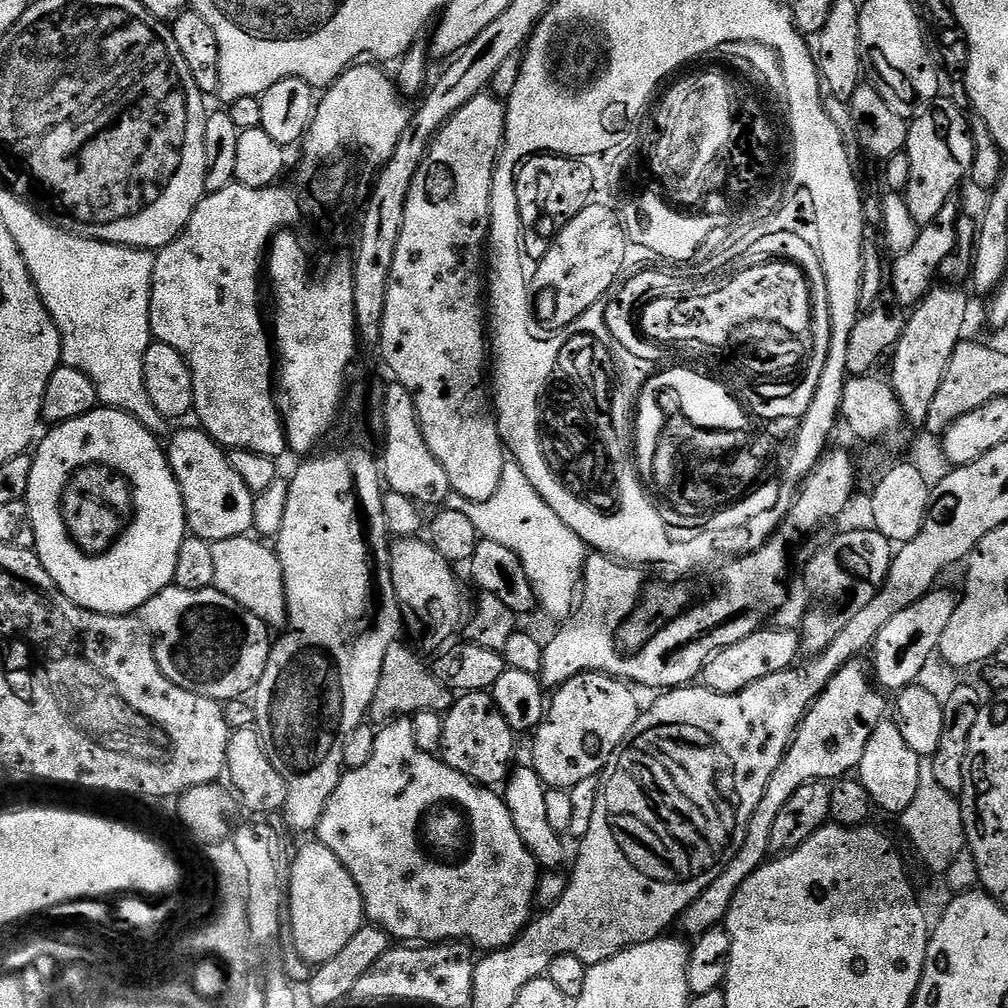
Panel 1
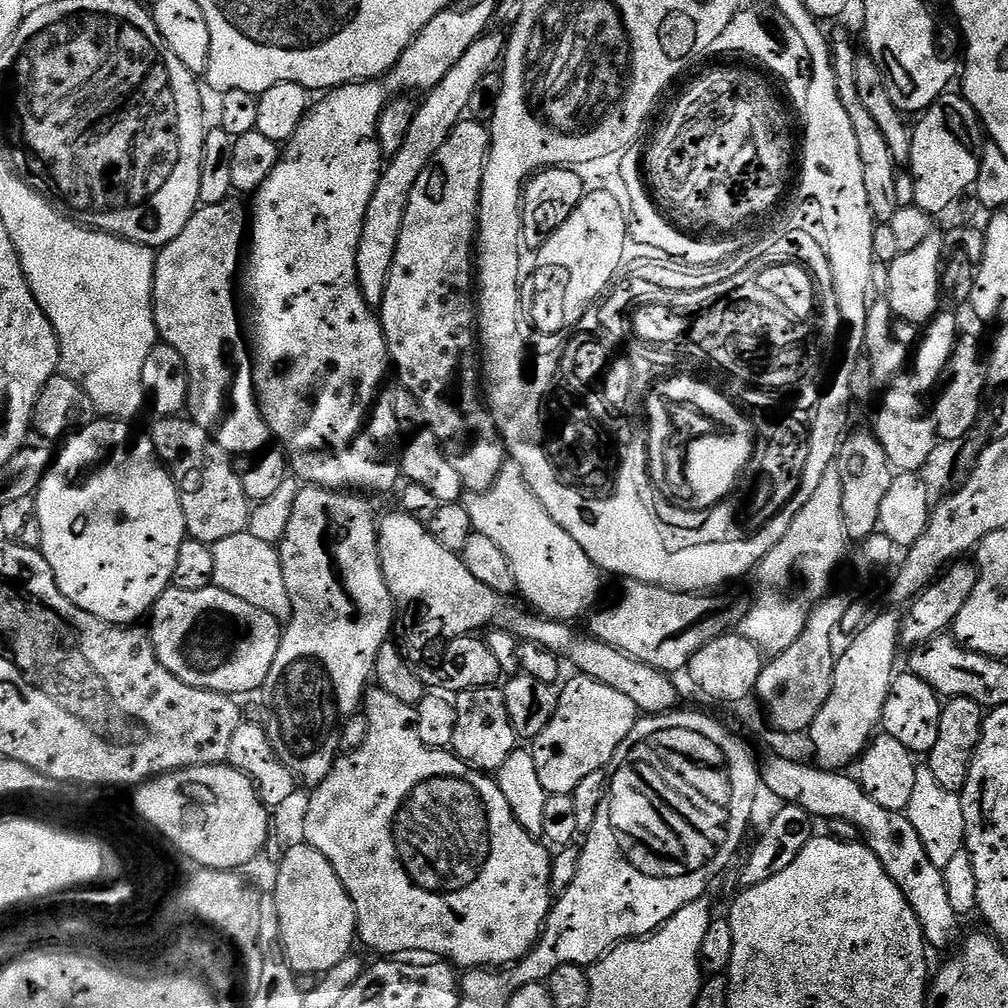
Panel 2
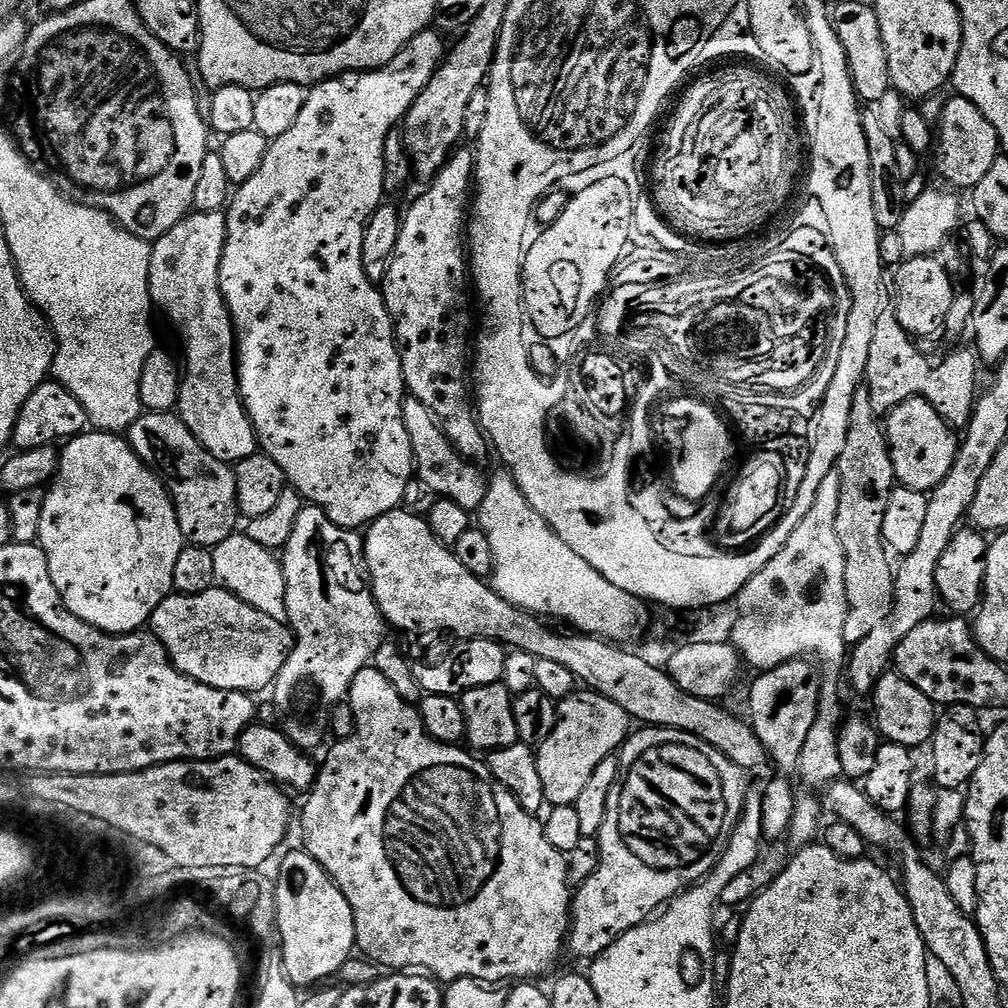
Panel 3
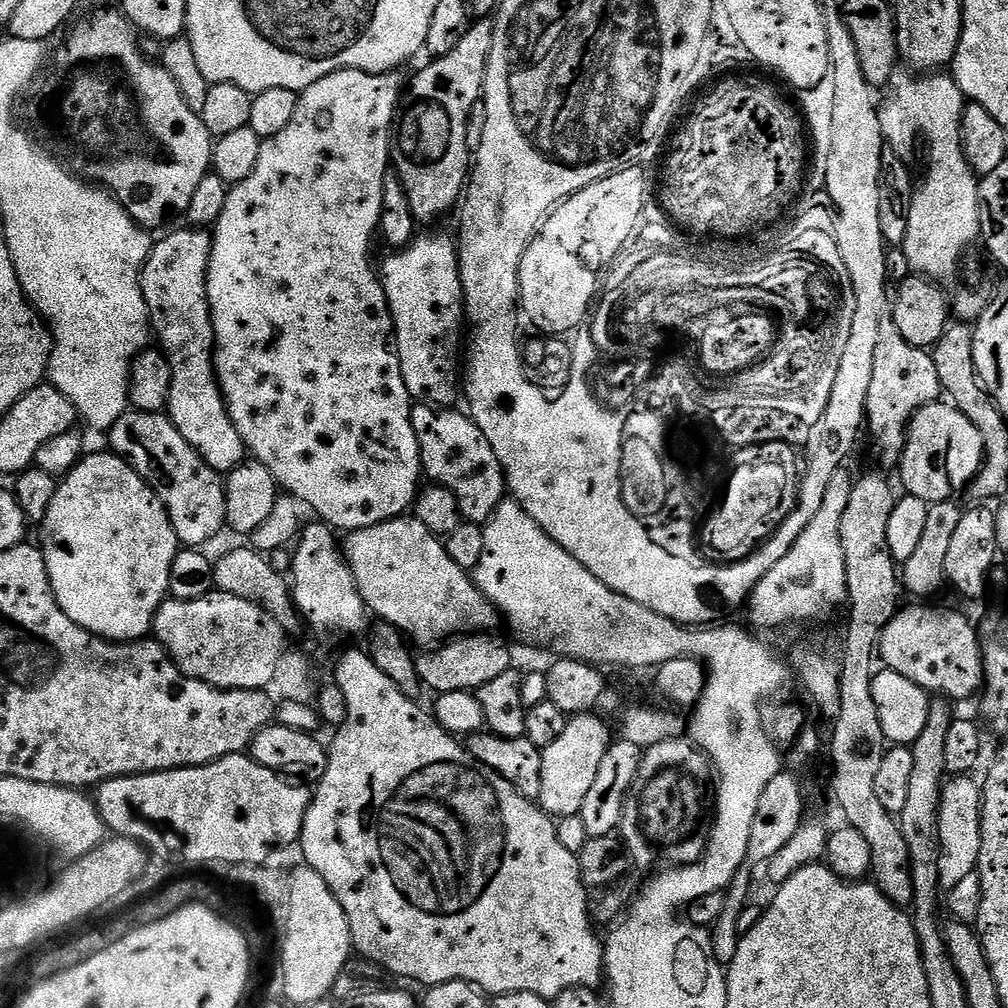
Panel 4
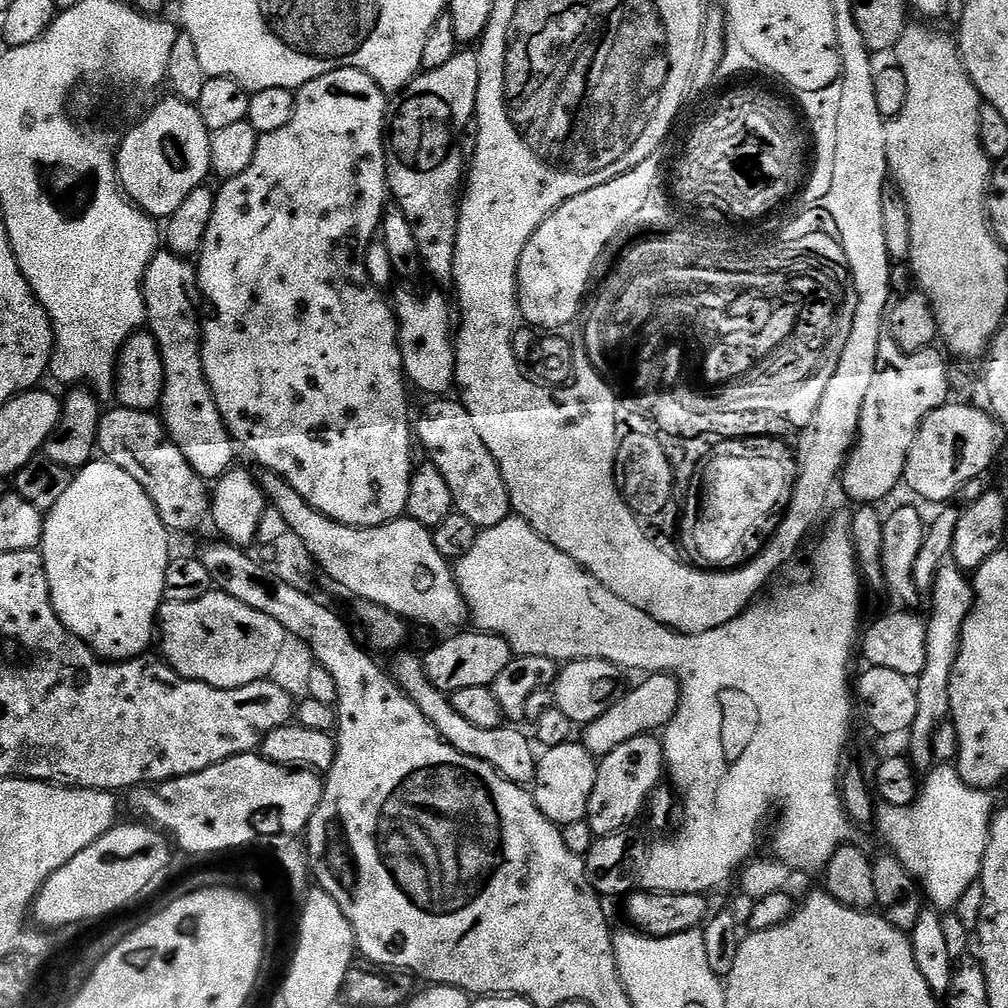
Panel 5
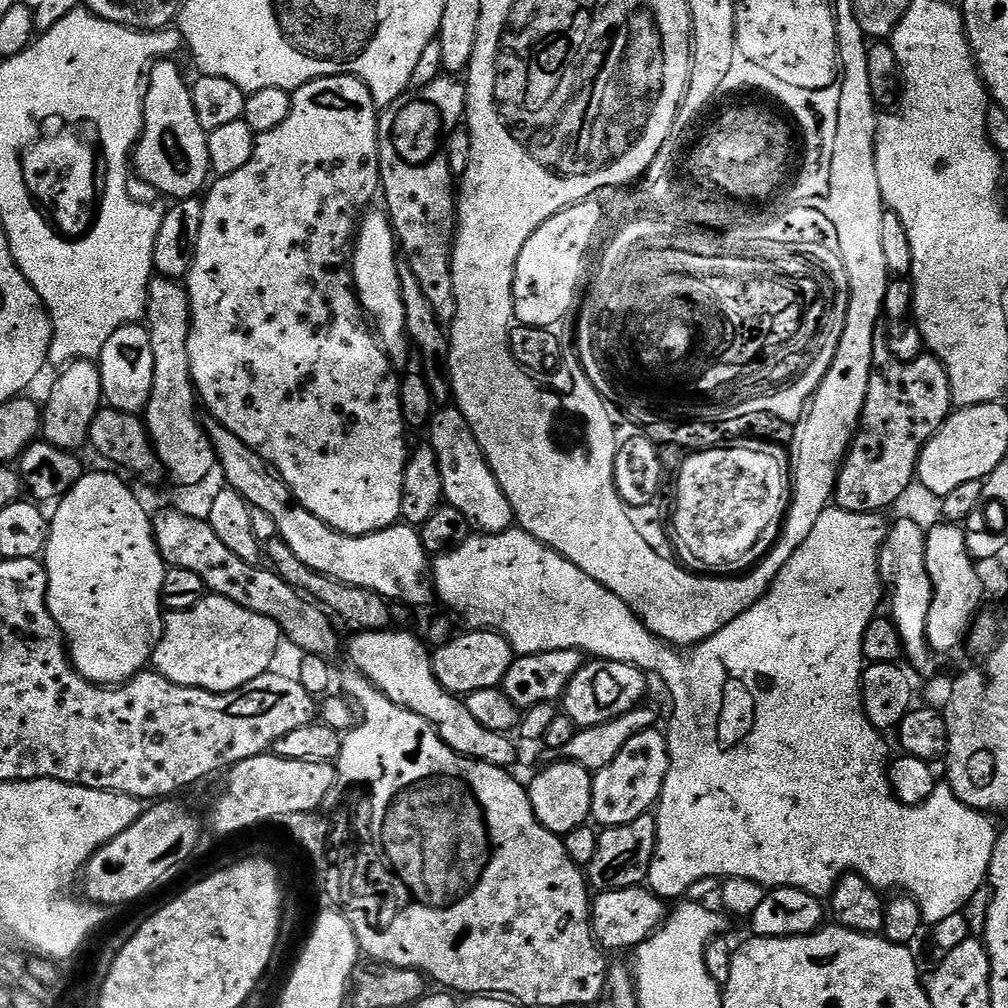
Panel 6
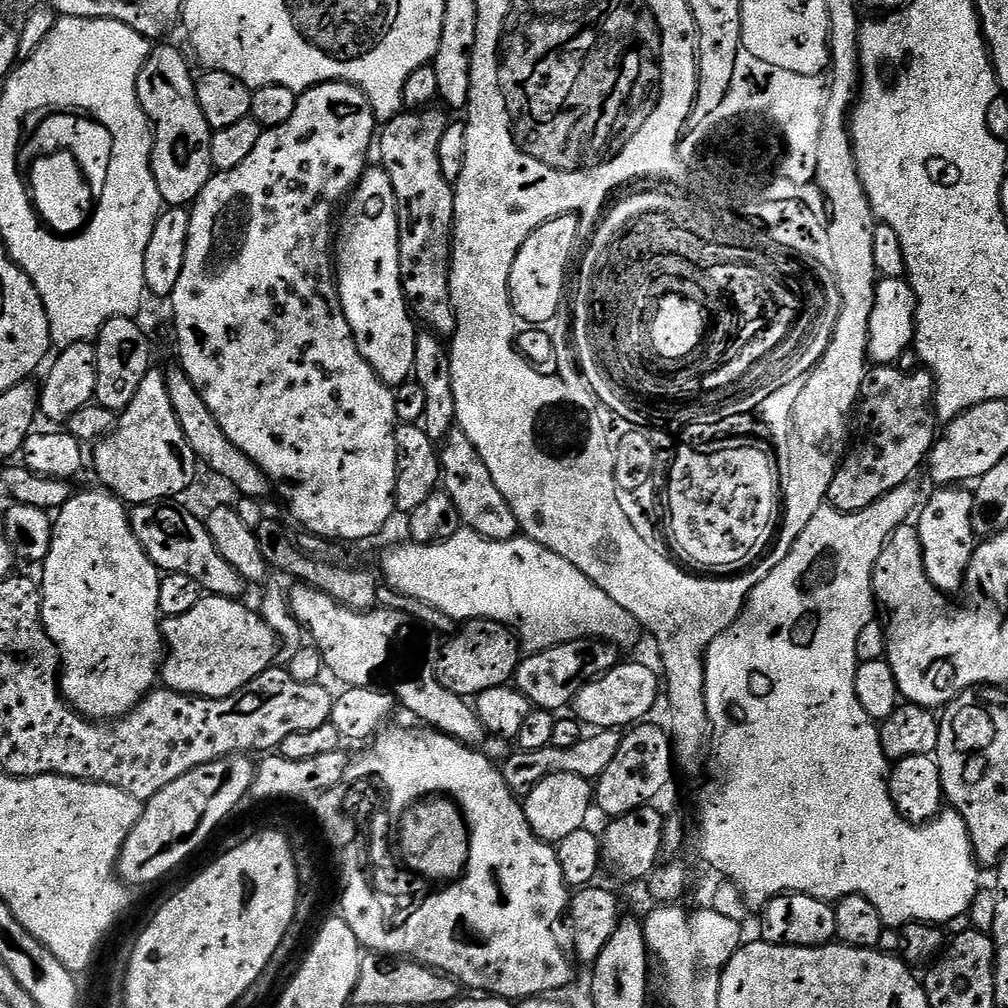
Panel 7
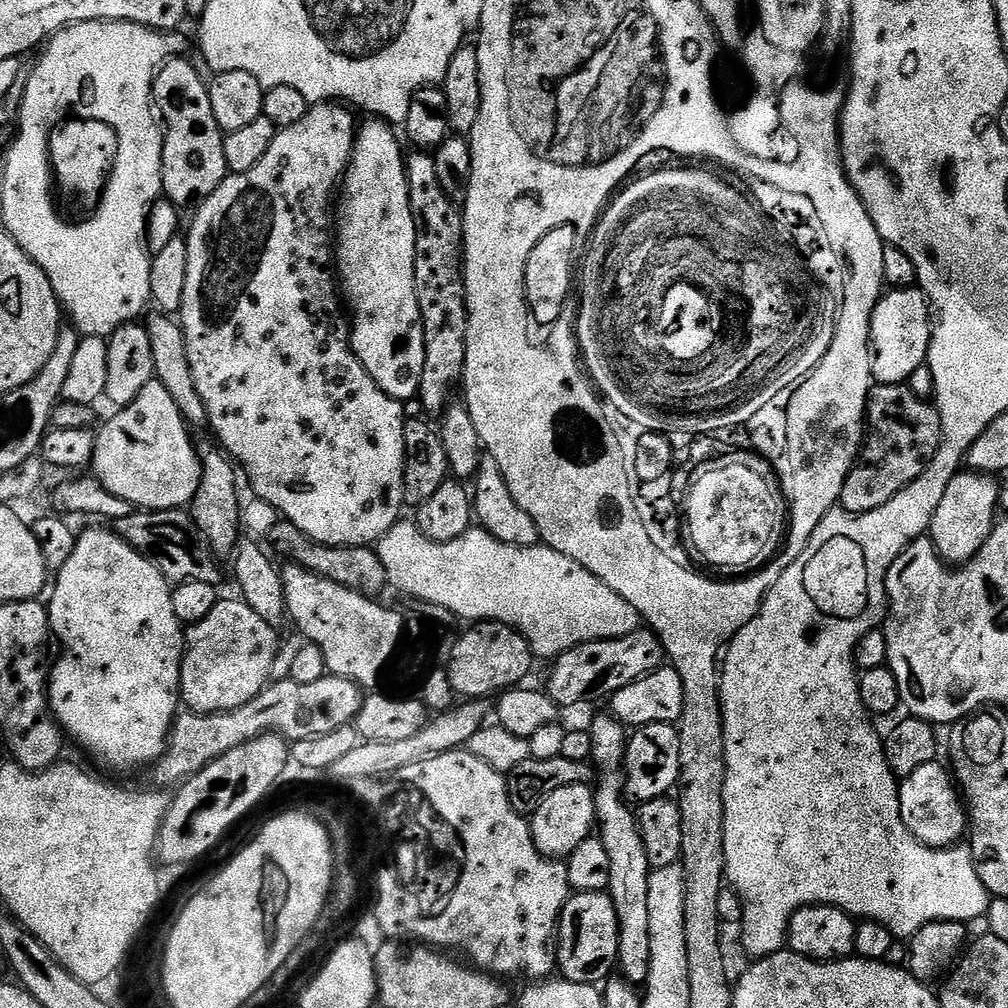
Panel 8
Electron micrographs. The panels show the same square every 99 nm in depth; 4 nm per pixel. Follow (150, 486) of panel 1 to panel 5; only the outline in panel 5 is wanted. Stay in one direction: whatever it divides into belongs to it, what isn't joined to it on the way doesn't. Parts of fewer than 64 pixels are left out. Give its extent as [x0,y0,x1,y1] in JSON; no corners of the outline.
[39,458,170,662]

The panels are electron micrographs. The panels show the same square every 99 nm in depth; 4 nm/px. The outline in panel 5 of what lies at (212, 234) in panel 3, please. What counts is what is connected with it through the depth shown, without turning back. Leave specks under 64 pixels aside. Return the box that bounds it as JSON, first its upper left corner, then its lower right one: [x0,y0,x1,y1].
[144,250,237,482]

